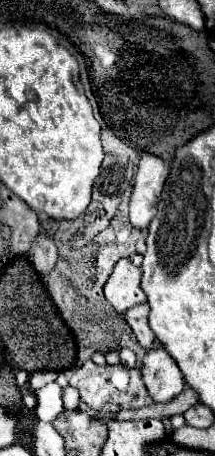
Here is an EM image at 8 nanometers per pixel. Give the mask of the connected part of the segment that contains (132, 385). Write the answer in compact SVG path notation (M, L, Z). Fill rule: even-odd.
M87 360L69 380L69 384L73 388L79 390L81 400L91 408L91 410L99 410L105 414L113 414L125 408L141 408L141 406L149 406L153 404L153 398L149 396L149 392L145 390L145 384L141 380L141 370L137 368L125 368L123 364L111 366L97 366L93 360Z

